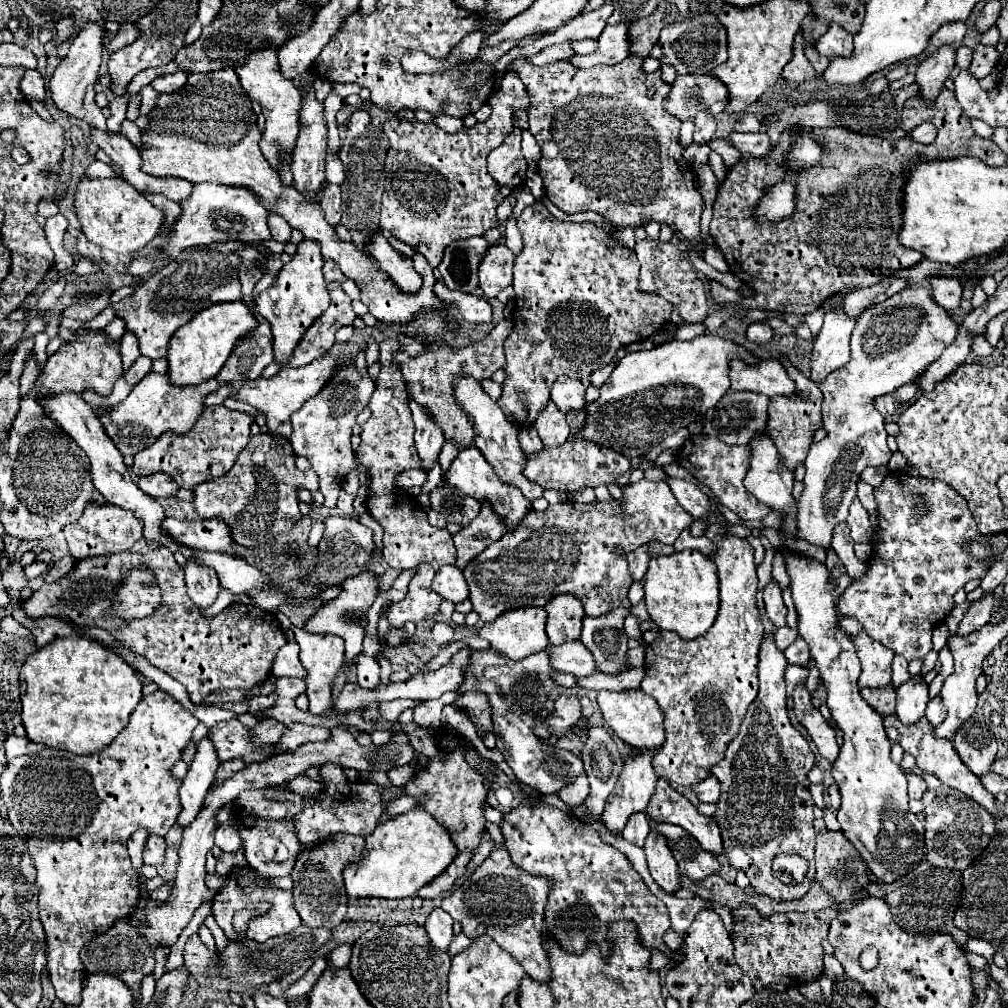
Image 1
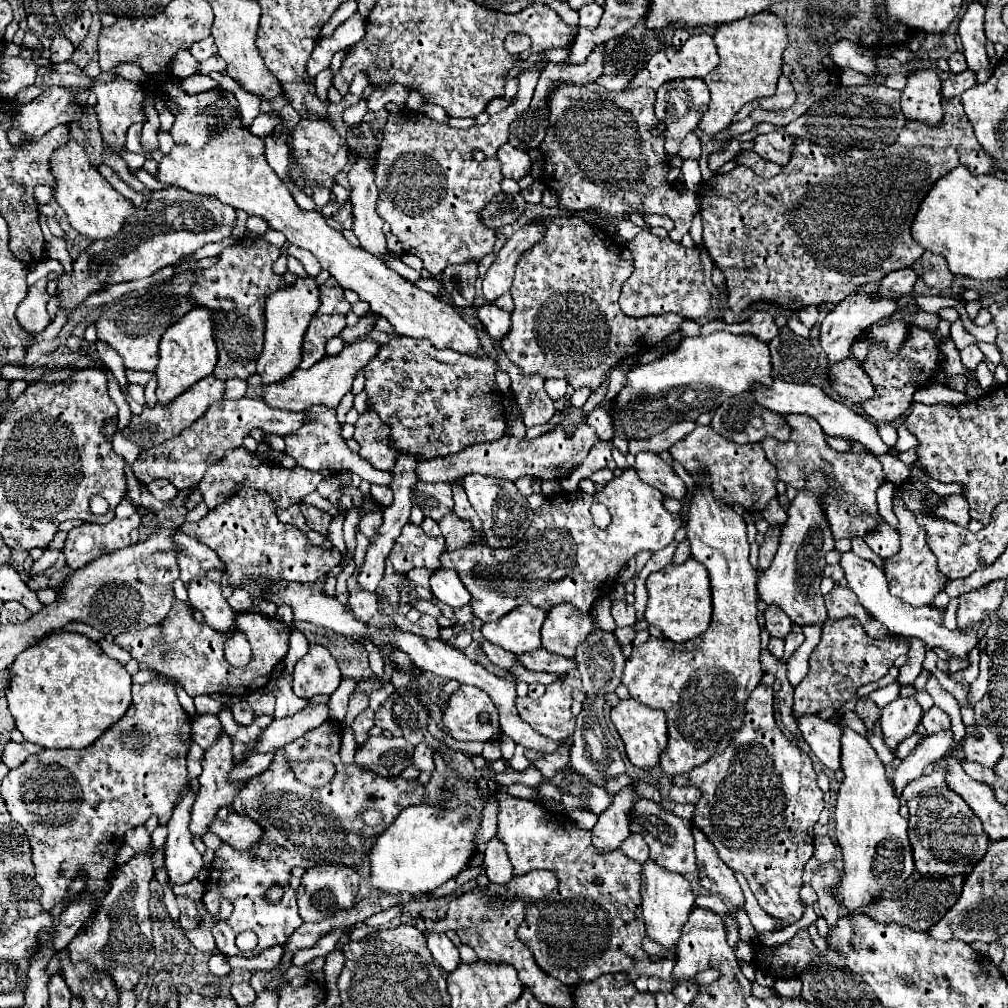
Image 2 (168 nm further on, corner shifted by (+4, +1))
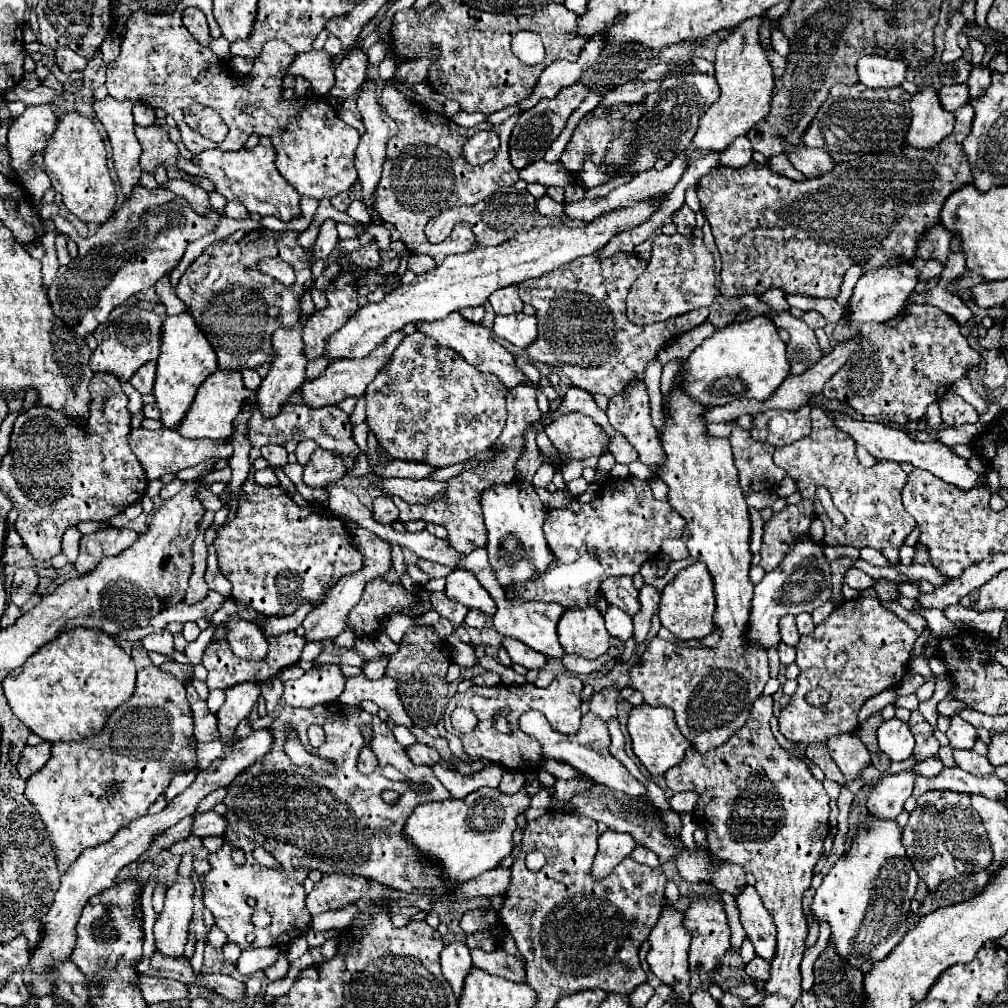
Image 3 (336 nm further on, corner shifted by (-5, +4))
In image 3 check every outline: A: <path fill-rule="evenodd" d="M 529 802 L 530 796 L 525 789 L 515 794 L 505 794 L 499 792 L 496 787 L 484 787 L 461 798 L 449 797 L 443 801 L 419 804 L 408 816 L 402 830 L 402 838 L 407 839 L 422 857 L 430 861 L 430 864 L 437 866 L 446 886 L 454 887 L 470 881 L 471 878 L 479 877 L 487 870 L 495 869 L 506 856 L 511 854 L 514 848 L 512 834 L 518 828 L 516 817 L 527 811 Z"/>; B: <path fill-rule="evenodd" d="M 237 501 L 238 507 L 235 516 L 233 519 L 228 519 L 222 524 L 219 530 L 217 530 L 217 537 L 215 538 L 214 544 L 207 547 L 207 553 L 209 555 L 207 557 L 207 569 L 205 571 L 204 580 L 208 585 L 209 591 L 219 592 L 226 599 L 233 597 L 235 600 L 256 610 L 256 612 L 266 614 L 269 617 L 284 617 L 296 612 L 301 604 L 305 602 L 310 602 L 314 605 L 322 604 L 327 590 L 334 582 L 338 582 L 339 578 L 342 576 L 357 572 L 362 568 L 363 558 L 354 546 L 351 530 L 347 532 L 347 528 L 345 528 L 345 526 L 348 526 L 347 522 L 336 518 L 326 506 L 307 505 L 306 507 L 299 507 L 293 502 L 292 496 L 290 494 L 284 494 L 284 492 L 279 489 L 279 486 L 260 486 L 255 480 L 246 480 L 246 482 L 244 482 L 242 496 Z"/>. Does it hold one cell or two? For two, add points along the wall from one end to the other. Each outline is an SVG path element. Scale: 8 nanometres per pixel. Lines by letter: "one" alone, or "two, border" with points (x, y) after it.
A: one
B: two, border (214, 544), (218, 568), (232, 586), (232, 596)

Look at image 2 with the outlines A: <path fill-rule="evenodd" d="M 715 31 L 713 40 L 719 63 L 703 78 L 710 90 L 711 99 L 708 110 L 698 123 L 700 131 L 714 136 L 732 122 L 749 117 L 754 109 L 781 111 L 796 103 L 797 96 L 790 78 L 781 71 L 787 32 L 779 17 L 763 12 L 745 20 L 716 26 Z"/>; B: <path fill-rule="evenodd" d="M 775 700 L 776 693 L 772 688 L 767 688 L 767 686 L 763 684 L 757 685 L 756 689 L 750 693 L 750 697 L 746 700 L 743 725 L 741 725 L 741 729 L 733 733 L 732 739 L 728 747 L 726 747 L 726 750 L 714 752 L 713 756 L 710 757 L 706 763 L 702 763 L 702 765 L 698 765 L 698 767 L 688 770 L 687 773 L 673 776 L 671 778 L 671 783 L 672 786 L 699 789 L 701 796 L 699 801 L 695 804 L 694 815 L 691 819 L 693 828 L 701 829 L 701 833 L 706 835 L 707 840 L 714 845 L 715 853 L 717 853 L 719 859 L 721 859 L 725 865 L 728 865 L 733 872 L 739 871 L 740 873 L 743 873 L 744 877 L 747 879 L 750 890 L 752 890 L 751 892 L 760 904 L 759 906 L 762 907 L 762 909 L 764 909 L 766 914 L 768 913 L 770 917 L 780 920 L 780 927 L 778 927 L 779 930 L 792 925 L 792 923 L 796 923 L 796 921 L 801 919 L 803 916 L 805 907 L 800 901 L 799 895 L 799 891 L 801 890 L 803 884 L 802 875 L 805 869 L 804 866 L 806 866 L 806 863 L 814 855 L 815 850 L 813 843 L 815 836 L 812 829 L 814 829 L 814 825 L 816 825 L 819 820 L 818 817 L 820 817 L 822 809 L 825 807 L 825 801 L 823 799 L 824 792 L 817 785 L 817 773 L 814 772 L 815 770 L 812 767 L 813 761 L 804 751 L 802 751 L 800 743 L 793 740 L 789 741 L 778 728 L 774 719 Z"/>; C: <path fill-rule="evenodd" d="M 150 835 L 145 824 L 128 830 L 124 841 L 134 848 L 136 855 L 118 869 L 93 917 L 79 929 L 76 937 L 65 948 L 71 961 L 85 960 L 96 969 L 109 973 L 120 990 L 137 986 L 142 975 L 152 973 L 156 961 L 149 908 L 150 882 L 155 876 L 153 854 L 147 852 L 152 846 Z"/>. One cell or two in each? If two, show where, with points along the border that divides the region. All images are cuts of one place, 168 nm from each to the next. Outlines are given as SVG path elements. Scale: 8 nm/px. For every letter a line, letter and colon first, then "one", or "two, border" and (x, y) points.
A: two, border (782, 74), (778, 78), (775, 91), (770, 96), (748, 103), (732, 119), (733, 121)
B: one
C: one

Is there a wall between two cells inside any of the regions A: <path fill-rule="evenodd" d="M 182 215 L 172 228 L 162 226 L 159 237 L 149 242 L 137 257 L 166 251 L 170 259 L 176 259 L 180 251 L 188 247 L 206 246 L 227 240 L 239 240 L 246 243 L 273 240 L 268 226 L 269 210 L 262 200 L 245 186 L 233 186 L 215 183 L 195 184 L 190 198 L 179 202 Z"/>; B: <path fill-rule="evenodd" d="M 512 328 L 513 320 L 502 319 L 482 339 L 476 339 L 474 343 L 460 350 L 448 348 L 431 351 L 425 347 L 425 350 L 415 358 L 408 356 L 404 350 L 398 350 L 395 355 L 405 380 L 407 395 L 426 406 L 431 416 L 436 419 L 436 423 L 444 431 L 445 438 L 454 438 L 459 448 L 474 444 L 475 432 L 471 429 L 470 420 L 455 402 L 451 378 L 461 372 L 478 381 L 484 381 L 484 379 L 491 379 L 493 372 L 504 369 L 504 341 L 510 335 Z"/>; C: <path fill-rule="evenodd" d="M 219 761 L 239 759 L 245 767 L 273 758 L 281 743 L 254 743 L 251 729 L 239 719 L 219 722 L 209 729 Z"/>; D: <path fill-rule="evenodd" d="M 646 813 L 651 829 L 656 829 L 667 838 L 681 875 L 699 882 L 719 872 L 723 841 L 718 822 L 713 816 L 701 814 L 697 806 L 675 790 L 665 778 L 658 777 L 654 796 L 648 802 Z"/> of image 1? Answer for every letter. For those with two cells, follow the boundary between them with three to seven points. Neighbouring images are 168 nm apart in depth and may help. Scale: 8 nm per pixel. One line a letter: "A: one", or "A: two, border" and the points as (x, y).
A: one
B: one
C: one
D: two, border (650, 822), (656, 820), (678, 825), (685, 829), (704, 848), (719, 856)

